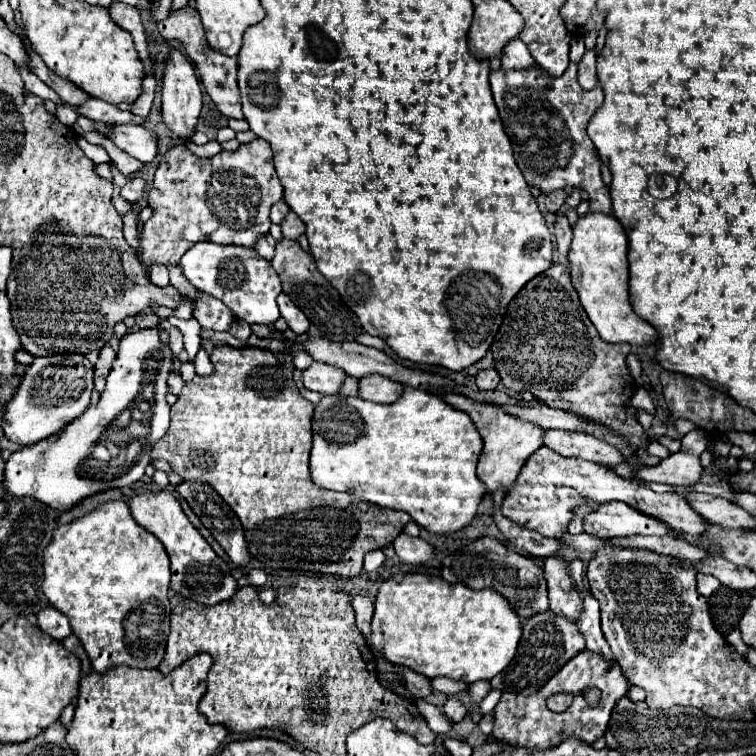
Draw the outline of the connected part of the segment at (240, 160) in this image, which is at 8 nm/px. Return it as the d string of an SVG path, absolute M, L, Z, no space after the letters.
M255 138L249 144L241 144L235 152L223 150L213 158L197 158L187 150L185 144L177 144L171 146L169 152L161 158L147 200L149 206L153 206L155 214L151 220L145 222L141 234L137 236L139 240L137 258L149 272L155 264L177 266L177 260L195 242L211 240L217 244L237 244L253 248L255 242L269 232L271 226L269 210L273 204L283 200L283 186L279 184L279 178L275 174L271 144L261 138Z

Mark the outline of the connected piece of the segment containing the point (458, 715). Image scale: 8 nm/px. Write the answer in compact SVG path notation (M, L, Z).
M449 698L449 700L445 702L445 706L443 706L443 714L445 714L451 722L459 722L459 720L465 718L467 708L465 708L463 702L459 702L459 700L455 700L455 698Z

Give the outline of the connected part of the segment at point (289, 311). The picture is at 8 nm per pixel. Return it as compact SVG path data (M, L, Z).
M281 292L277 296L277 304L279 304L279 310L281 310L281 316L285 318L285 322L289 324L289 328L295 332L295 334L305 334L307 328L309 328L309 320L305 318L305 314L293 304L293 300Z

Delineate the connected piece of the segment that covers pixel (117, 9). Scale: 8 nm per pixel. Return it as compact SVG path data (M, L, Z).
M113 2L109 6L109 12L111 12L111 18L125 30L131 32L133 36L133 42L135 42L135 48L139 52L139 58L147 70L147 76L151 76L151 68L153 68L153 62L149 58L149 50L147 50L147 40L145 40L145 28L141 24L141 16L137 12L135 6L127 6L123 2Z

